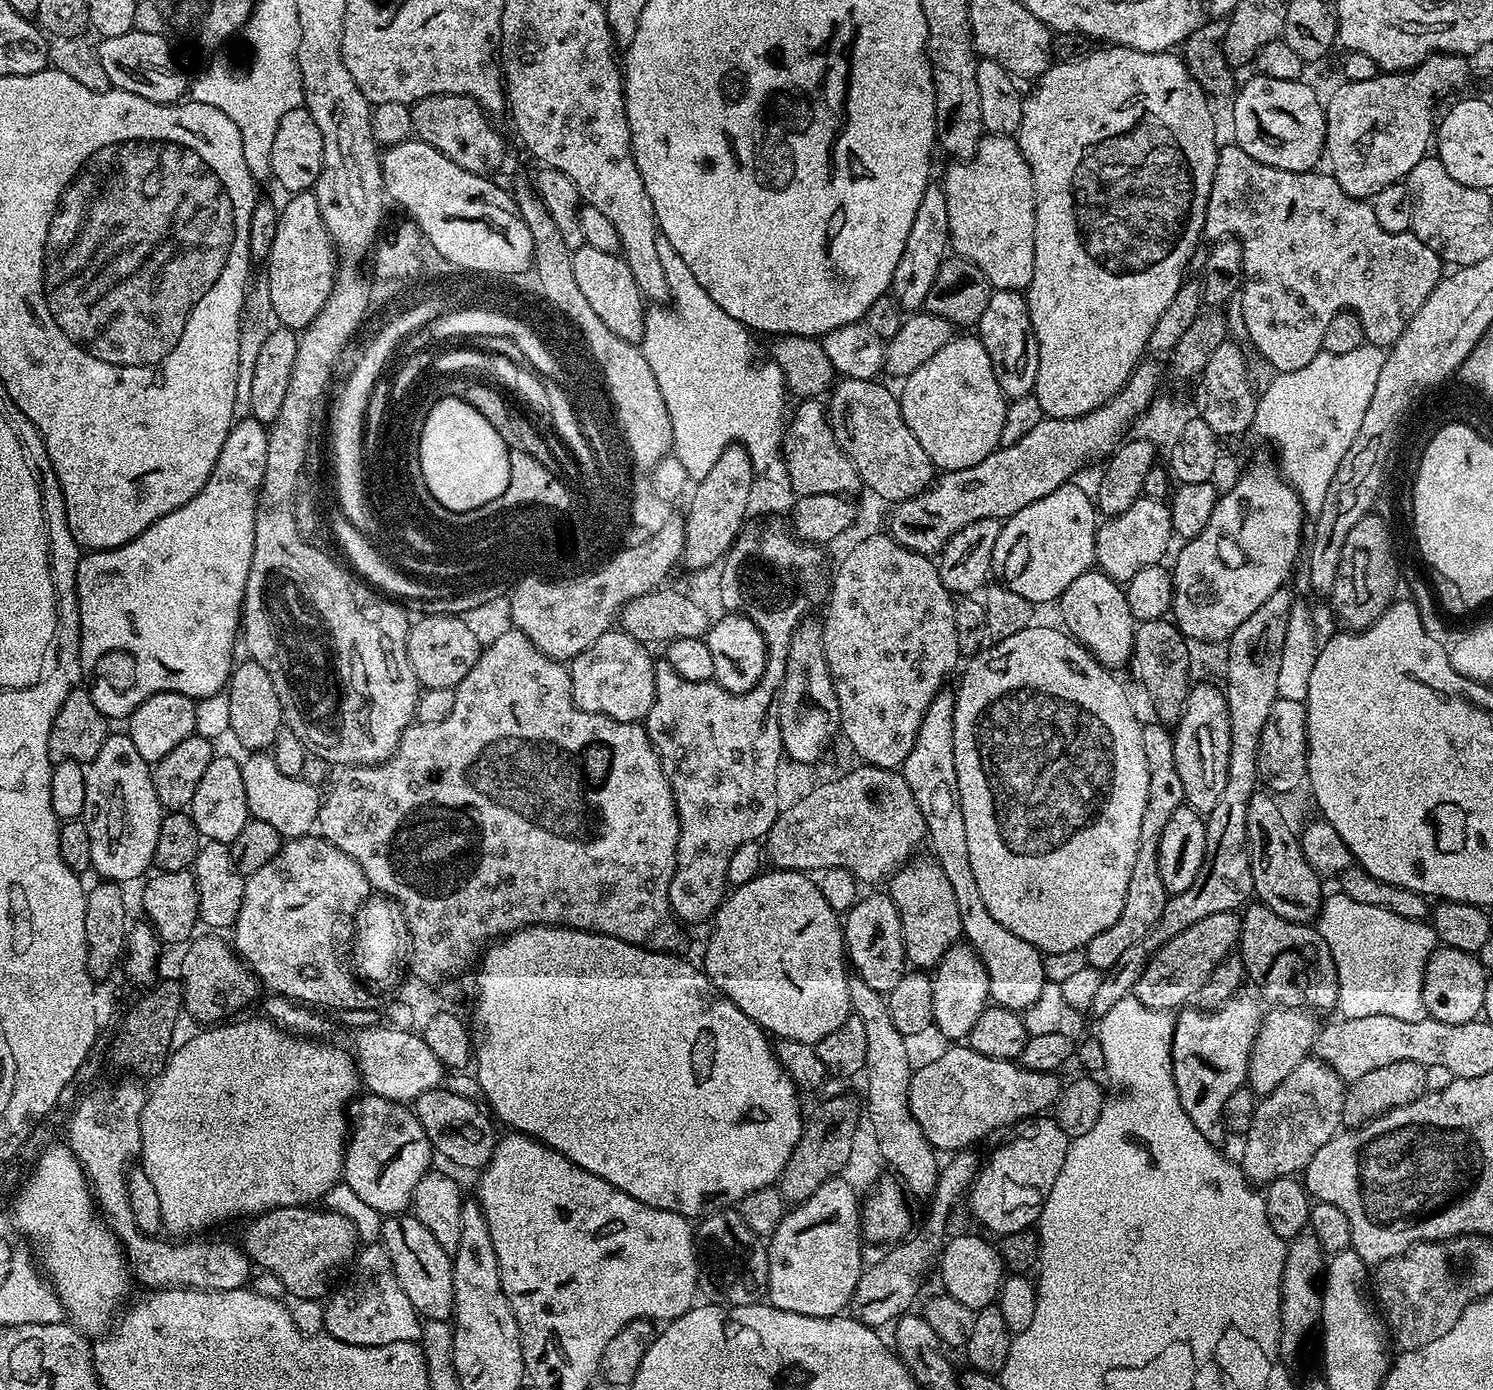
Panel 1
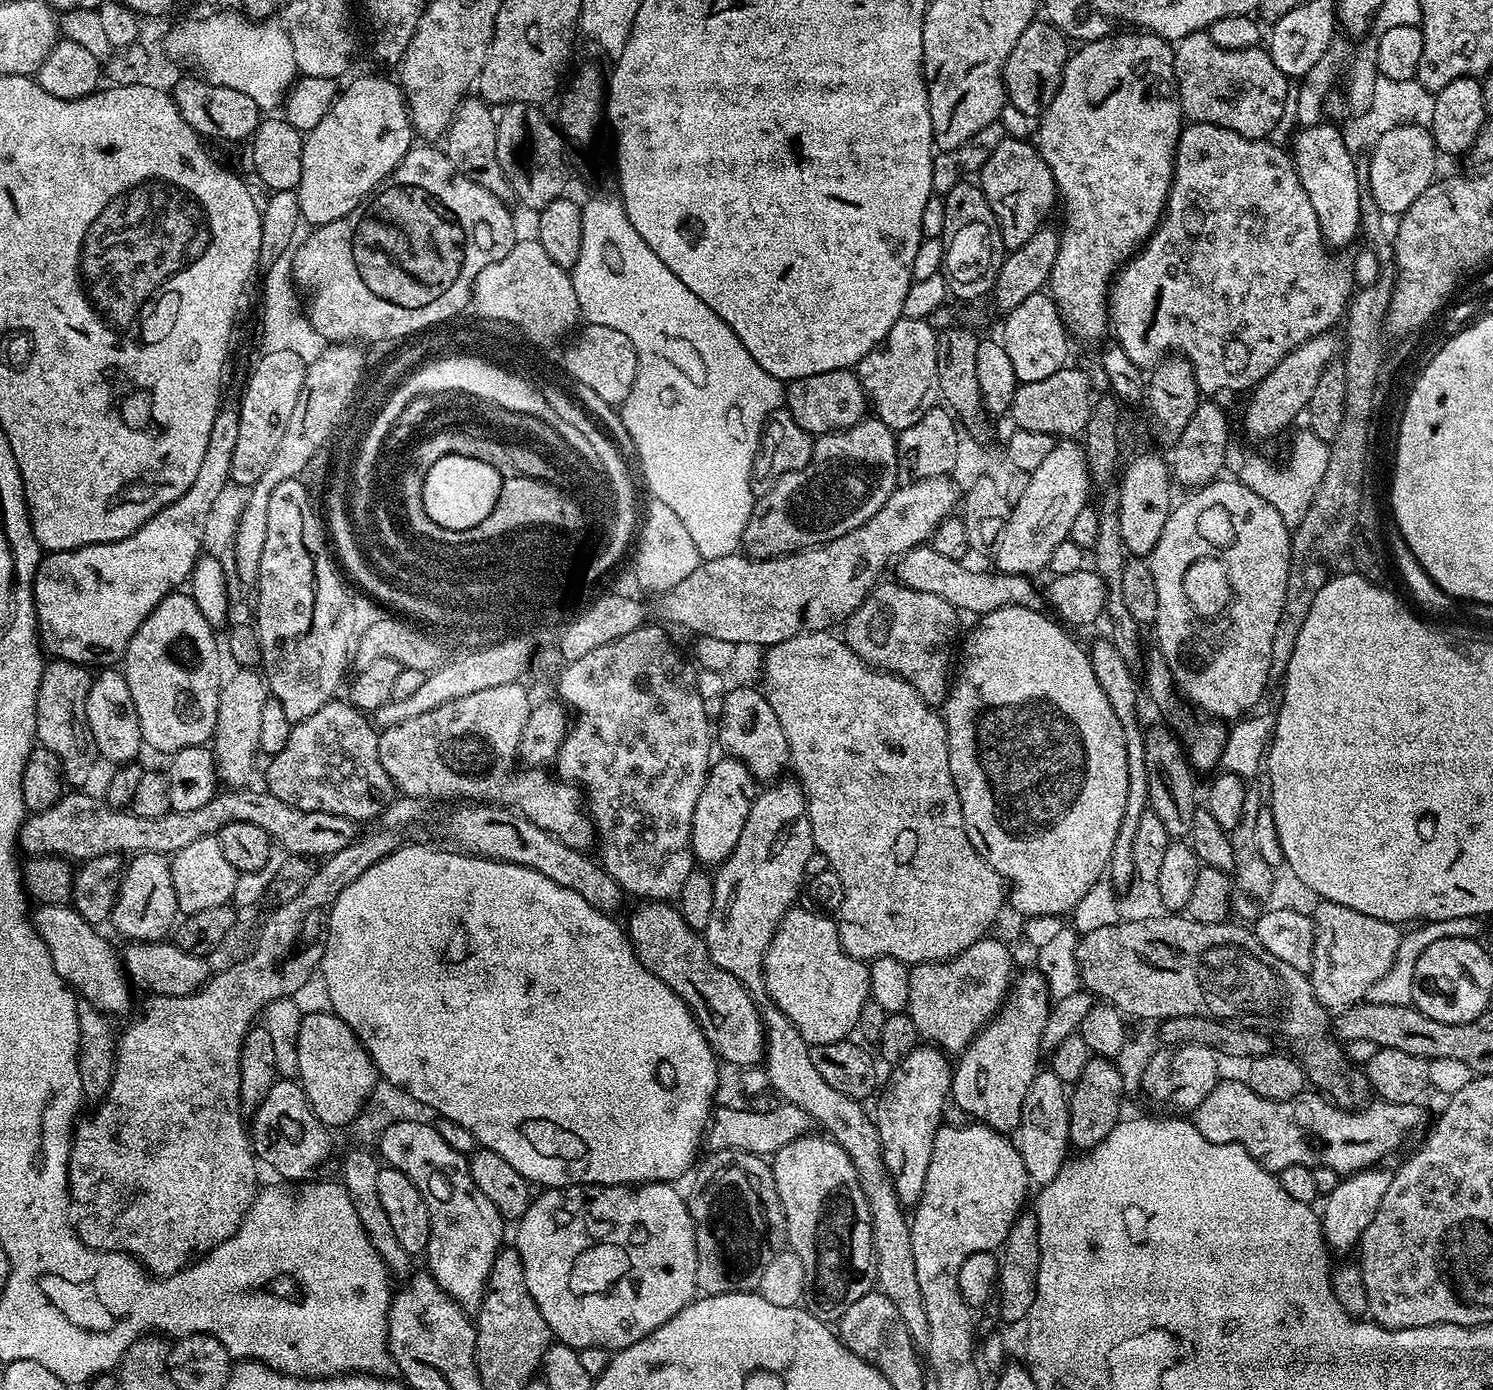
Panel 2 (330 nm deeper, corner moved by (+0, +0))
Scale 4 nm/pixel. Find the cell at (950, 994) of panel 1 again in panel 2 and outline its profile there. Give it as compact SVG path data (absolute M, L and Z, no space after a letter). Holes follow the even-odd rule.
M924 1042L894 1065L889 1071L892 1073L888 1076L884 1093L883 1088L879 1093L880 1101L874 1111L878 1138L884 1151L886 1170L894 1182L901 1204L905 1206L915 1206L922 1198L934 1138L945 1119L944 1103L947 1105L952 1095L953 1071L953 1061L940 1049Z

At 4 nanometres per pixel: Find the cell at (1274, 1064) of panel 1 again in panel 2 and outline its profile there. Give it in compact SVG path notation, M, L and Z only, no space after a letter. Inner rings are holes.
M1320 900L1310 915L1314 926L1314 954L1310 979L1318 1002L1329 1010L1343 1010L1361 1003L1374 986L1374 982L1381 980L1396 961L1402 939L1401 929L1382 918L1370 918L1370 914L1350 910L1350 906L1342 906L1329 900Z

